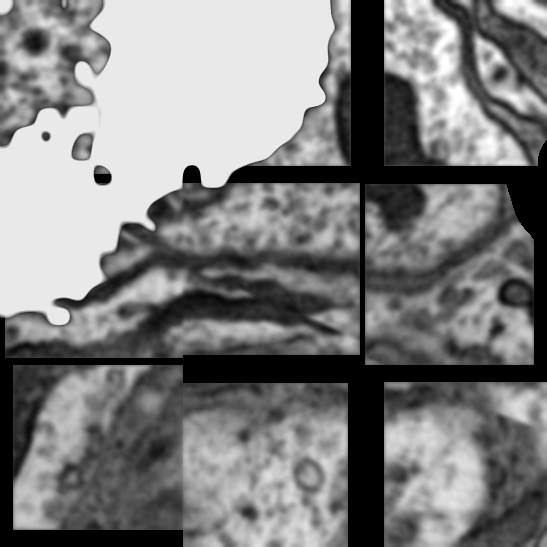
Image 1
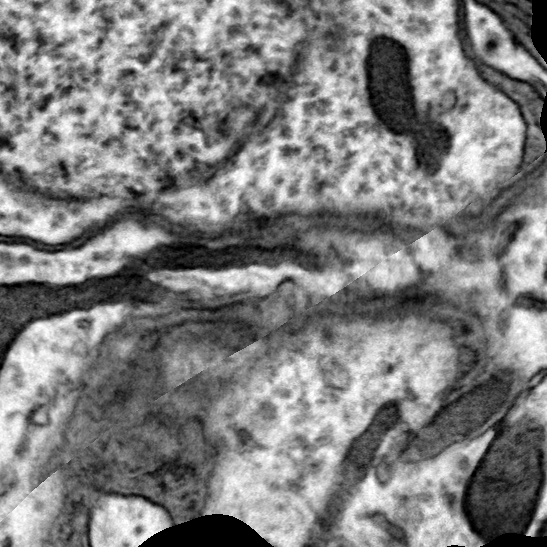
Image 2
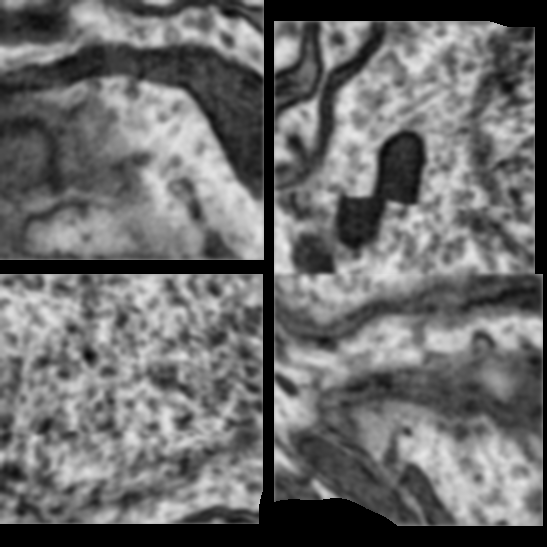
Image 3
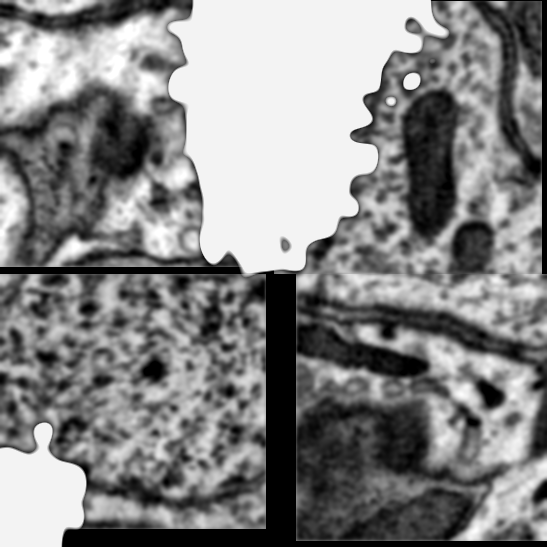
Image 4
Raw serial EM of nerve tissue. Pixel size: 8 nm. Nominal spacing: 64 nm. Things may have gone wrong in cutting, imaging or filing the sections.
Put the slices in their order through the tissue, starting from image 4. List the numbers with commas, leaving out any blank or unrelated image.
4, 3, 2, 1

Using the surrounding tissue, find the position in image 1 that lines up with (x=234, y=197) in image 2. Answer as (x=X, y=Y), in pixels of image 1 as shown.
(x=218, y=236)

